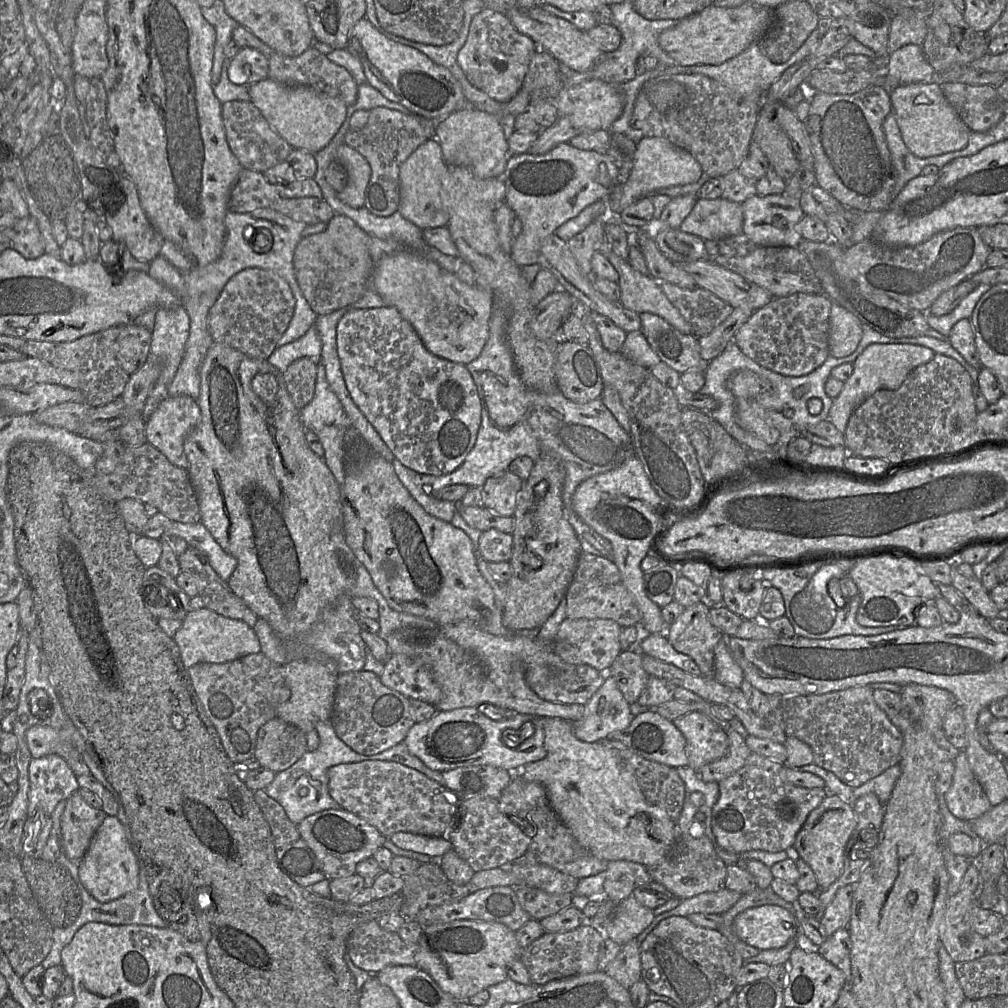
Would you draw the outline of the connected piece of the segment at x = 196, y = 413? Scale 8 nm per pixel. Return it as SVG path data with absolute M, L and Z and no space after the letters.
M189 396L167 397L145 424L148 444L158 449L171 464L187 469L184 441L200 420L200 408Z

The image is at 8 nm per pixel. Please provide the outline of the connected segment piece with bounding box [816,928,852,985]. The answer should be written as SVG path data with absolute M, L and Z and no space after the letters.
M842 928L828 936L816 951L827 961L842 971L846 985L851 981L851 940L847 928Z

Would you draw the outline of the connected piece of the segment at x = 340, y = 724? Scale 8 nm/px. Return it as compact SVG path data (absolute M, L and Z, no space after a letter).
M372 671L339 674L336 685L331 723L336 735L353 751L375 755L402 743L416 723L409 698L382 684Z

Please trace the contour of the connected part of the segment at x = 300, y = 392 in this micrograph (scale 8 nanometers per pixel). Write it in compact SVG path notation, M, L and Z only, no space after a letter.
M308 357L293 361L282 373L285 388L294 405L301 410L314 395L317 365Z

